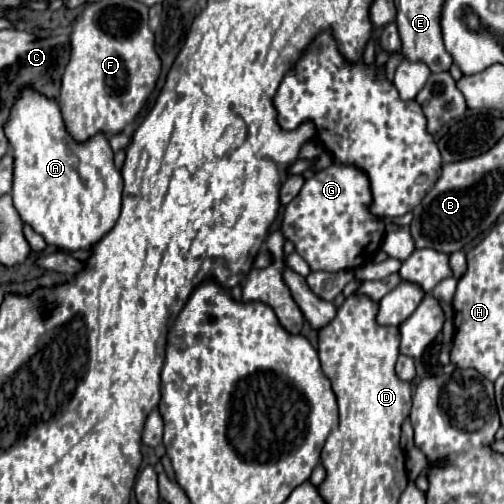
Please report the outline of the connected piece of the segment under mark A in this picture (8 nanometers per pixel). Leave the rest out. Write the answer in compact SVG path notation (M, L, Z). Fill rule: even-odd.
M23 90L5 126L15 156L13 206L47 244L77 252L95 246L117 222L121 212L123 178L113 164L113 150L103 134L77 144L65 130L55 100Z

